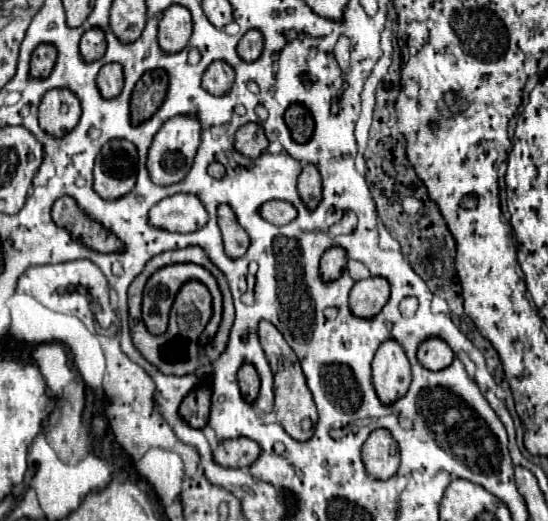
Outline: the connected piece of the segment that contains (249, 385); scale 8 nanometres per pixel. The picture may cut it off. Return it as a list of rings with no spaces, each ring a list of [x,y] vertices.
[[[243,364],[239,370],[239,388],[245,402],[253,404],[259,396],[259,374],[251,364]]]

